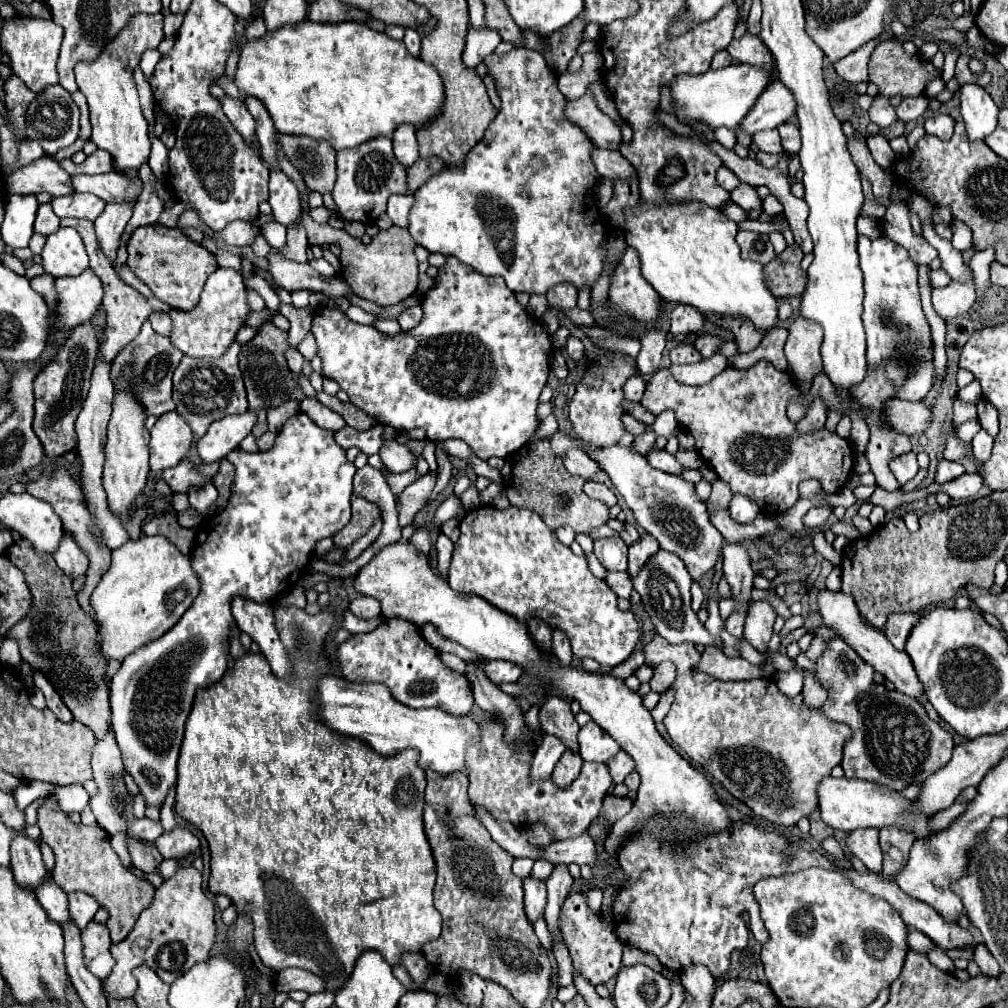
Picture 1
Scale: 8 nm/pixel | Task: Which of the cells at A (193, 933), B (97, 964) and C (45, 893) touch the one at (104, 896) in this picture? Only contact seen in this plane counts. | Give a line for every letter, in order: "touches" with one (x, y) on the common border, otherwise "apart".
A: touches (136, 919)
B: touches (109, 933)
C: touches (58, 884)

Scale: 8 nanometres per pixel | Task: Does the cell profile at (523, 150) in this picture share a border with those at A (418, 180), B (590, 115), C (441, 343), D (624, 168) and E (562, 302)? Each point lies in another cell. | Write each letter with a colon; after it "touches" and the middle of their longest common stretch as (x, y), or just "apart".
A: touches (427, 181)
B: touches (578, 125)
C: touches (482, 273)
D: touches (594, 162)
E: touches (563, 284)

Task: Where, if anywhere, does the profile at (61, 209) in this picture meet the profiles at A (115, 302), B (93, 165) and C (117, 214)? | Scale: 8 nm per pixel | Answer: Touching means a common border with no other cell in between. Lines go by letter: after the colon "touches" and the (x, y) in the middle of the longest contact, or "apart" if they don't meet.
A: touches (77, 218)
B: apart
C: touches (100, 213)

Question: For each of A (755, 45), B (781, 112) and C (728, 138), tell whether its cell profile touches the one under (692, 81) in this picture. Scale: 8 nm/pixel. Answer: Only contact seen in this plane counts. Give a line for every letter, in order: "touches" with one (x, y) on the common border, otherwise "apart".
A: touches (758, 67)
B: touches (754, 103)
C: touches (724, 127)

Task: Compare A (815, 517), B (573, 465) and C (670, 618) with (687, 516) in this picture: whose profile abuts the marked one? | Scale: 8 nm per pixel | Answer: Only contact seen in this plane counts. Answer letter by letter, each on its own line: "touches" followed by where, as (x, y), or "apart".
A: apart
B: touches (594, 460)
C: touches (680, 559)

